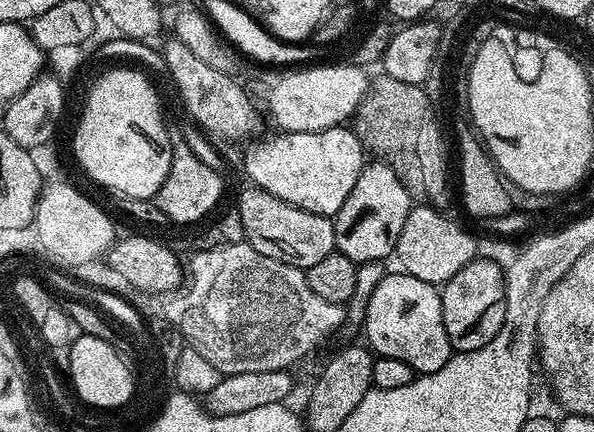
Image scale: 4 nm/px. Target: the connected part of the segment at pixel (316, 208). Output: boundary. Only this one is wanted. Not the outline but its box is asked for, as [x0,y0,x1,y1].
[245,124,366,216]

